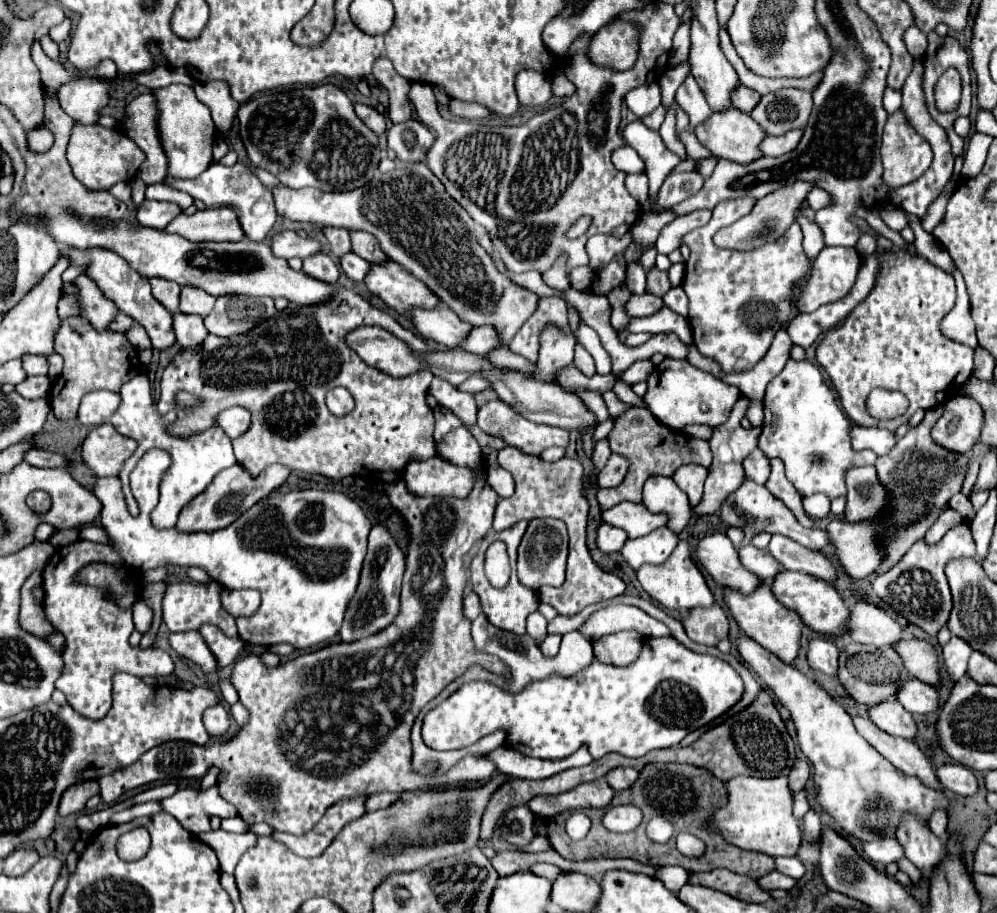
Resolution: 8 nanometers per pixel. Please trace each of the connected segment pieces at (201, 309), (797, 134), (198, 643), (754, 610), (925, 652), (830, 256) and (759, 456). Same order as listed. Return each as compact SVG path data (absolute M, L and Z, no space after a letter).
M188 286L188 288L182 288L182 294L180 294L180 312L206 318L210 314L214 302L216 302L216 298L212 298L210 294L204 294L204 290Z
M804 128L792 130L792 132L782 134L782 136L768 136L768 138L762 142L760 150L764 152L764 156L780 156L780 154L788 154L788 152L792 152L792 150L798 146L802 134L804 134Z
M178 632L178 634L170 634L170 646L184 656L186 660L196 662L204 672L208 672L208 668L216 668L216 662L210 654L210 650L206 648L204 638L200 638L198 632Z
M762 584L760 590L756 590L754 594L750 596L742 596L740 592L732 592L732 590L726 590L724 592L724 600L732 612L732 616L736 618L740 630L746 634L746 636L752 636L760 646L764 646L766 650L770 650L772 654L776 654L782 662L786 664L792 664L798 656L798 650L800 650L800 638L802 638L802 620L800 616L782 606L768 584Z
M902 640L894 646L894 650L902 656L906 670L916 676L918 680L932 684L932 686L940 686L940 662L938 662L938 654L934 650L934 646L926 640Z
M826 246L818 254L818 258L814 260L812 270L810 270L810 278L800 288L800 294L796 298L796 308L800 312L814 312L822 304L830 304L830 302L836 302L836 300L844 298L855 284L860 265L861 257L855 248L842 248L842 246L828 248Z
M756 448L744 460L744 470L746 470L746 476L752 478L756 484L764 484L768 480L768 474L770 474L770 460L766 458L766 454L762 454L760 448Z

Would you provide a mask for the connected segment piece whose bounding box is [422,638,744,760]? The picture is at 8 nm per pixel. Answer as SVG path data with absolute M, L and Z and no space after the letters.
M644 638L642 654L630 666L616 668L594 660L572 678L552 676L548 680L532 682L532 686L526 686L516 696L510 696L488 682L468 682L426 714L422 738L434 750L456 750L474 744L498 728L506 728L506 746L534 758L566 758L580 746L586 746L596 760L610 752L618 752L626 758L642 758L652 750L678 746L686 734L710 724L738 704L742 694L744 682L728 662L716 656L696 654L674 638Z

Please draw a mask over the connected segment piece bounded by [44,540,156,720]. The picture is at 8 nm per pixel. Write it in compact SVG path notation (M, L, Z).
M78 540L76 544L58 550L44 568L44 612L46 612L46 618L66 636L64 674L56 680L56 688L66 694L68 704L76 712L80 712L86 718L98 720L98 718L104 718L106 712L112 706L112 676L116 672L128 672L128 674L138 676L138 678L156 676L156 662L150 662L150 656L142 654L144 650L132 652L132 646L128 642L128 638L132 634L132 608L124 608L124 610L118 608L118 604L114 604L114 600L108 598L108 592L104 596L102 588L74 582L78 572L84 566L94 564L94 562L110 564L116 570L120 570L120 576L124 576L128 582L132 582L132 584L136 582L136 574L132 570L128 570L128 566L124 566L124 562L120 562L120 554L116 554L110 546L96 544L96 542L90 542L90 540Z

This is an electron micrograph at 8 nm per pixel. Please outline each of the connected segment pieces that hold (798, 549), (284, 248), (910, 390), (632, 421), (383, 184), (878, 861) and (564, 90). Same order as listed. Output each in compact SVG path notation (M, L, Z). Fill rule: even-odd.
M774 534L768 550L782 564L784 570L798 570L798 572L822 578L830 584L834 584L838 580L838 574L836 574L830 558L826 558L822 552L804 548L790 538Z
M280 230L270 238L270 248L280 258L308 258L320 250L314 238L300 238L296 230Z
M906 252L880 254L880 267L878 282L874 286L874 290L870 292L870 296L862 304L858 304L852 310L852 314L848 314L850 326L846 326L846 320L844 320L842 326L830 330L816 350L816 360L828 372L830 380L832 380L832 388L836 390L840 404L854 424L896 430L900 424L908 422L908 418L918 408L922 408L922 410L936 408L952 396L952 390L956 394L962 388L962 384L972 376L974 350L966 344L952 342L940 330L940 322L942 322L944 314L948 314L948 310L952 310L952 306L956 302L956 286L954 286L954 278L950 274L932 266L922 256L906 254ZM874 388L898 390L908 398L910 406L898 418L890 418L890 420L872 418L866 410L866 400Z
M630 408L622 416L616 418L612 432L608 434L610 448L616 454L622 454L630 460L630 470L626 474L624 484L616 488L600 488L598 490L598 502L602 510L608 510L624 500L628 502L640 502L642 500L642 484L648 476L672 476L680 466L684 464L702 464L704 468L710 468L712 462L712 450L706 440L698 440L692 436L686 436L682 432L672 432L662 422L658 422L652 412L644 408Z
M398 164L396 170L388 174L380 174L378 182L370 182L368 186L356 188L352 192L320 192L316 188L270 188L276 210L280 216L296 222L310 222L318 226L336 226L346 228L350 232L362 230L370 232L378 238L384 254L408 270L414 278L422 280L450 310L454 310L462 320L472 326L492 324L500 332L500 340L510 342L514 334L522 328L522 324L534 314L538 306L538 296L514 282L506 274L500 274L490 258L490 254L478 244L474 232L474 220L470 214L454 202L454 198L444 190L442 182L426 168L426 164Z
M884 838L884 840L874 840L874 842L864 842L862 856L874 864L874 866L886 866L890 862L898 862L904 858L904 848L896 838Z
M560 74L552 79L552 92L558 98L566 98L566 96L572 96L576 92L576 86L564 74Z

